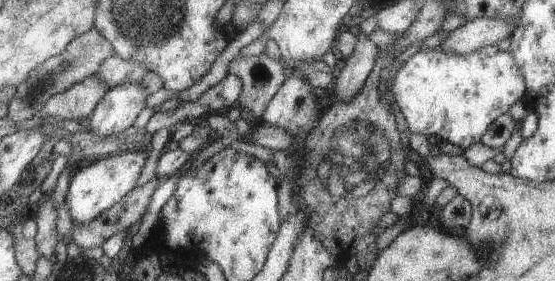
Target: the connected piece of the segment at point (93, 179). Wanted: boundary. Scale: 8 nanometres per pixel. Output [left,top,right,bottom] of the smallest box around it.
[65,150,147,225]

